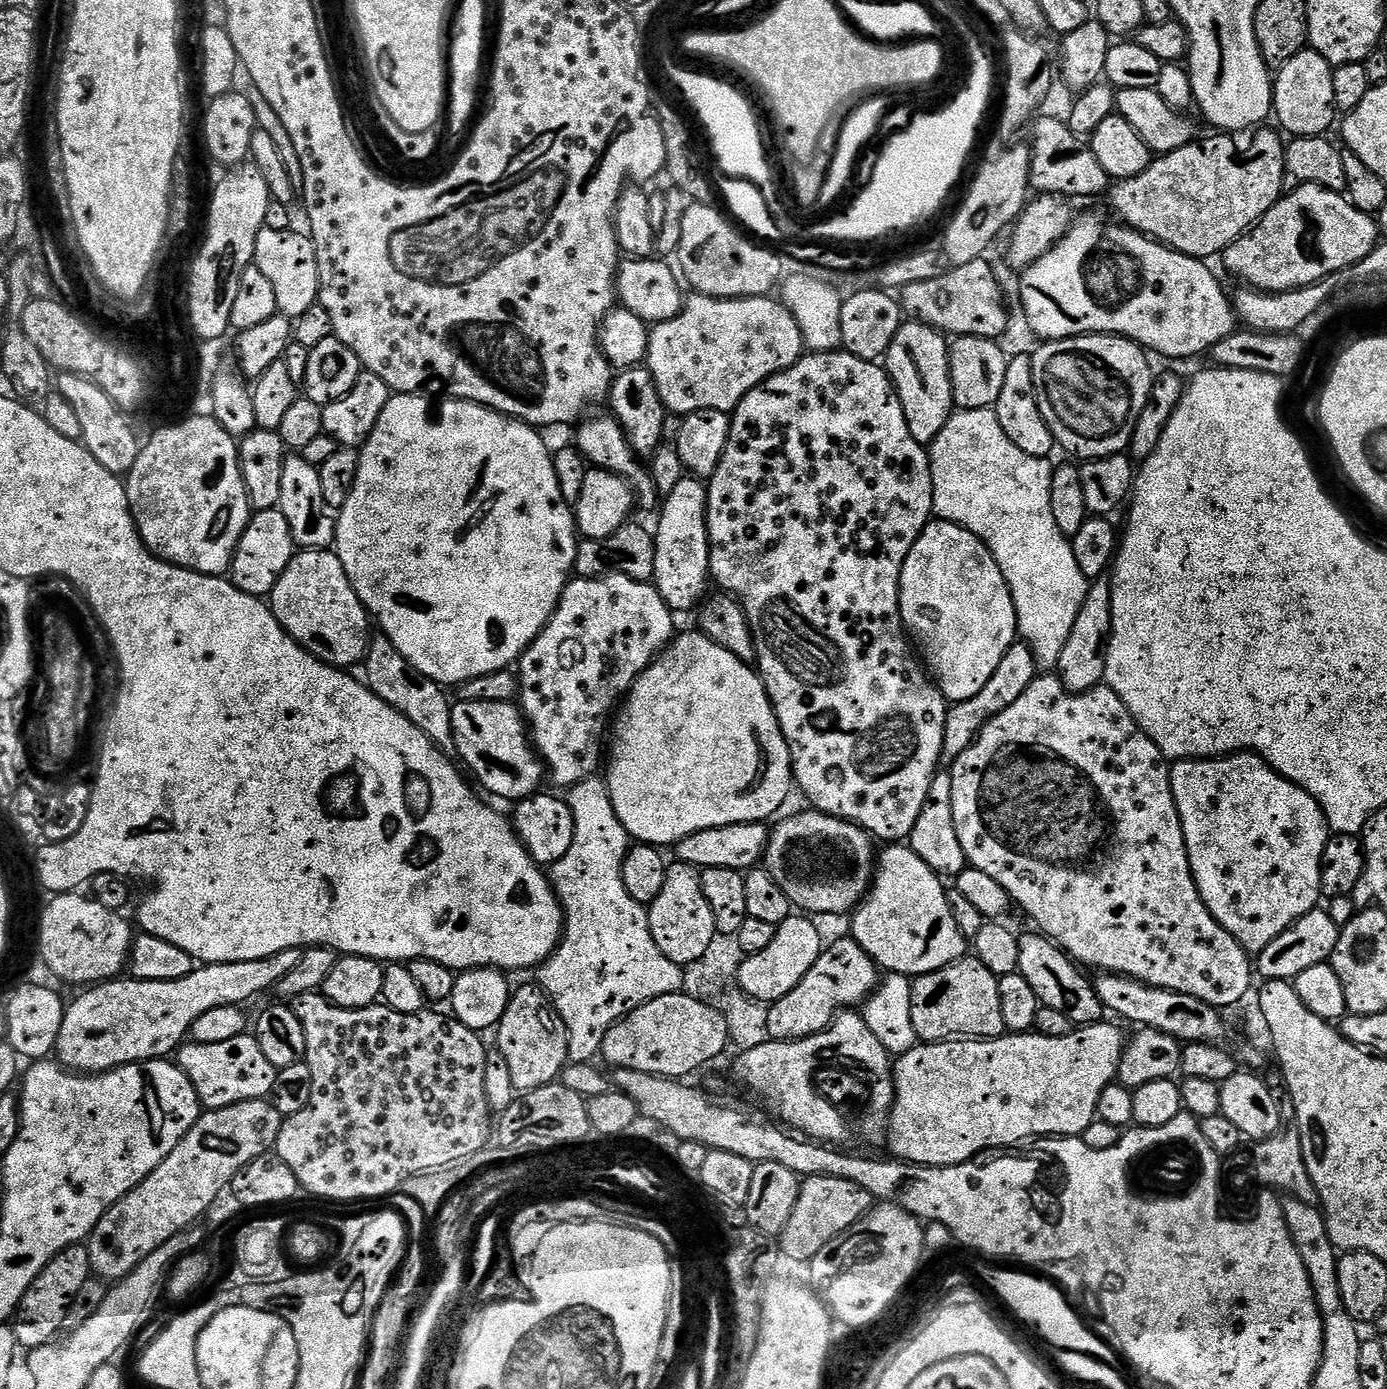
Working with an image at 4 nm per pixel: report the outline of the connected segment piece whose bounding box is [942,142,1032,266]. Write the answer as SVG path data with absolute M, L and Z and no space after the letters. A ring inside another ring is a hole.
M1013 143L1003 149L1001 156L993 158L980 168L980 173L972 180L964 205L956 212L956 217L944 232L942 251L948 257L949 265L965 264L981 259L984 251L1015 225L1029 203L1032 188L1032 149L1027 143Z

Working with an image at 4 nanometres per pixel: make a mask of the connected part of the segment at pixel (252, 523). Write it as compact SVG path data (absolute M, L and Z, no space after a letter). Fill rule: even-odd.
M271 508L265 512L256 512L249 519L246 530L236 547L230 579L238 590L246 594L261 598L271 597L278 578L282 578L286 566L290 566L297 548L290 534L290 522L286 522L286 518L279 510Z

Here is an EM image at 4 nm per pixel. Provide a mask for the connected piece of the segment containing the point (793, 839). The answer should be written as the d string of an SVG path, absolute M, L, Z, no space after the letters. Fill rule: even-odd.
M807 811L788 816L777 828L771 829L763 867L768 869L774 882L786 890L786 898L790 898L801 913L847 917L859 908L872 887L878 868L878 852L872 849L873 837L851 820Z

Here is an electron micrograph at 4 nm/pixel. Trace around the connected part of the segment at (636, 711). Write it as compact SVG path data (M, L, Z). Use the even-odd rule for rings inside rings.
M700 630L684 632L681 636L679 633L672 643L653 660L652 665L633 682L614 720L614 735L610 740L610 755L606 760L606 768L607 764L606 779L610 790L610 802L614 802L614 810L622 826L633 841L657 846L665 846L664 844L675 846L690 834L698 834L702 830L711 828L771 821L771 816L787 802L788 791L793 791L794 788L792 755L788 749L788 740L782 734L776 712L772 709L772 699L764 689L764 681L760 679L757 669L739 660L730 650L724 649Z

